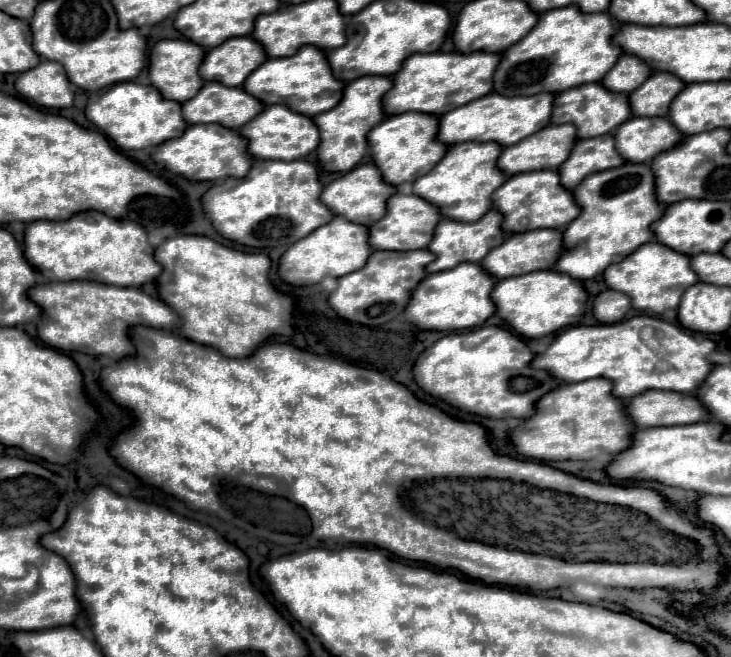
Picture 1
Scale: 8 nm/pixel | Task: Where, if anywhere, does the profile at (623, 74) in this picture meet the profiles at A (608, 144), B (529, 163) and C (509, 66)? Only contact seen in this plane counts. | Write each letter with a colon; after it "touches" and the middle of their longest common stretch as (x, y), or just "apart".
A: apart
B: apart
C: touches (612, 67)

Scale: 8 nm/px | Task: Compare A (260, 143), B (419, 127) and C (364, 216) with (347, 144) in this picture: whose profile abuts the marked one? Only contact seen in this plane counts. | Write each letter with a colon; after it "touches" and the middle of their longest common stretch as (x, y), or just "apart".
A: touches (319, 134)
B: touches (370, 130)
C: touches (354, 167)

